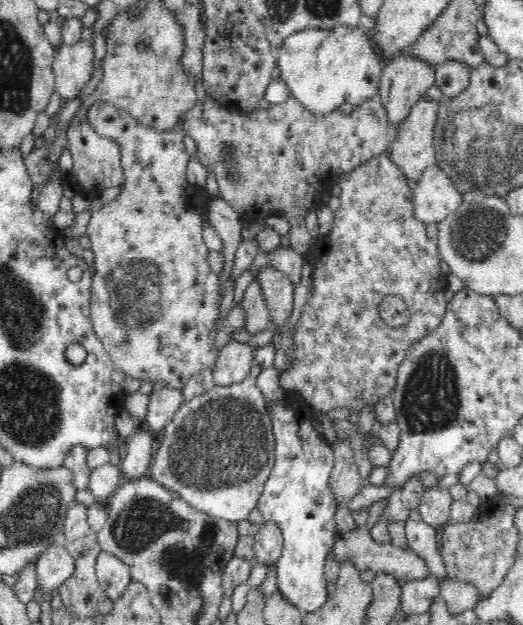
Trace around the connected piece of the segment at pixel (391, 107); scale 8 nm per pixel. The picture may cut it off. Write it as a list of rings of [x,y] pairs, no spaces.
[[[399,54],[393,59],[385,61],[384,69],[380,76],[380,88],[378,98],[383,103],[388,114],[388,123],[391,128],[391,137],[394,137],[394,126],[409,114],[410,107],[415,102],[425,97],[427,90],[434,84],[435,66],[432,63],[411,54]]]

